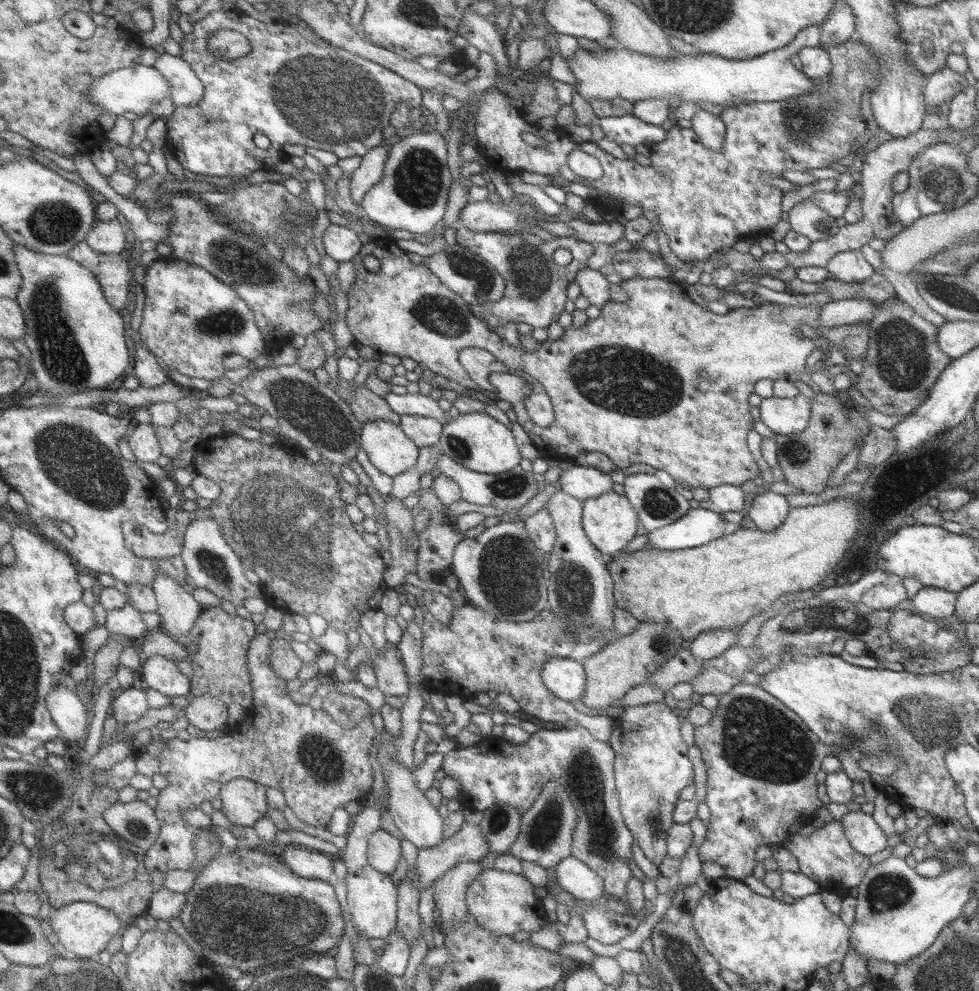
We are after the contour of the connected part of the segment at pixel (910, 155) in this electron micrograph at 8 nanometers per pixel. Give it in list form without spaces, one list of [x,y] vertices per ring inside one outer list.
[[[948,127],[944,130],[923,130],[915,134],[909,135],[906,138],[889,139],[885,142],[880,142],[876,150],[866,152],[863,148],[857,150],[858,156],[858,169],[860,169],[862,177],[860,178],[861,184],[861,210],[862,219],[856,224],[847,224],[839,228],[838,232],[830,238],[811,241],[810,246],[802,251],[788,251],[786,254],[780,254],[774,250],[772,252],[765,252],[761,257],[754,257],[750,253],[742,253],[735,249],[726,249],[721,252],[719,264],[721,267],[728,267],[733,270],[737,275],[741,272],[750,272],[750,270],[760,270],[764,268],[766,272],[783,271],[786,266],[792,268],[804,268],[808,266],[819,266],[820,268],[827,268],[828,261],[839,252],[848,250],[859,250],[870,242],[873,238],[890,239],[896,236],[903,230],[902,224],[894,217],[894,210],[892,209],[891,200],[895,195],[891,187],[893,177],[901,172],[907,172],[909,166],[912,165],[914,157],[920,155],[924,149],[940,144],[946,143],[942,140],[944,135],[950,135],[953,128]]]

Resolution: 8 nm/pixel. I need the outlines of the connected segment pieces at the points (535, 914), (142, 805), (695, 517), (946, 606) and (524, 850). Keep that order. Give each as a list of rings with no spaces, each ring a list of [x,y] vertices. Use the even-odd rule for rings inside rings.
[[[486,869],[475,878],[468,902],[473,919],[498,936],[517,936],[519,932],[538,932],[549,924],[542,900],[534,895],[535,886],[522,874]]]
[[[136,799],[128,803],[119,802],[106,811],[105,817],[127,842],[147,852],[158,843],[163,824],[157,810],[146,801]]]
[[[691,508],[682,518],[648,534],[647,544],[662,551],[694,549],[725,535],[726,524],[716,509]]]
[[[932,587],[922,588],[911,599],[918,615],[932,619],[948,619],[955,614],[956,593],[950,593]]]
[[[546,782],[538,798],[533,802],[532,808],[521,814],[518,838],[510,846],[508,852],[521,861],[532,862],[545,869],[555,868],[560,860],[571,855],[573,830],[576,821],[576,811],[573,802],[570,802],[567,791],[561,788],[557,782]]]

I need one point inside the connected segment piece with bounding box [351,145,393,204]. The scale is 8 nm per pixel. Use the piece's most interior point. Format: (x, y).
(370, 173)

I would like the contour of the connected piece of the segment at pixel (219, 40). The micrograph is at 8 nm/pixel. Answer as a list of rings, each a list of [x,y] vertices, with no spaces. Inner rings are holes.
[[[237,29],[219,30],[210,41],[211,51],[220,59],[242,58],[252,50],[251,40]]]

